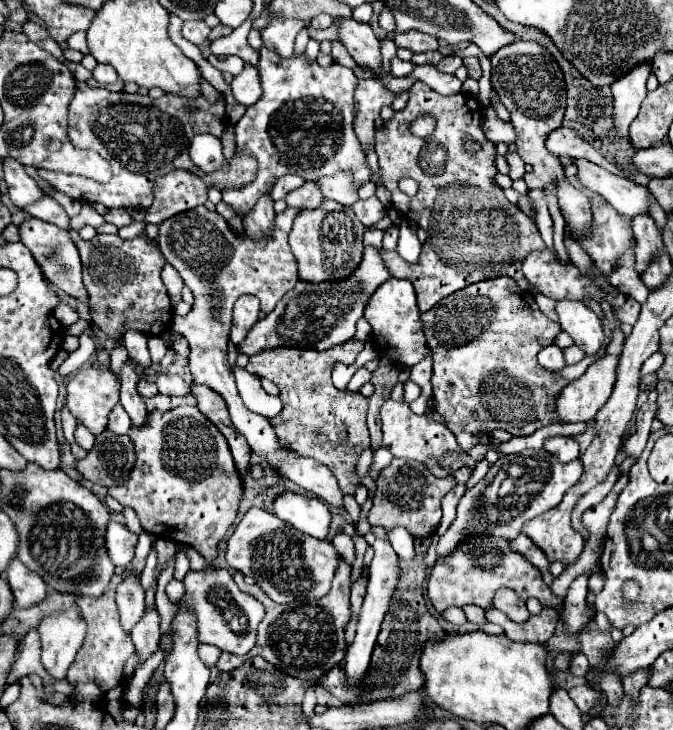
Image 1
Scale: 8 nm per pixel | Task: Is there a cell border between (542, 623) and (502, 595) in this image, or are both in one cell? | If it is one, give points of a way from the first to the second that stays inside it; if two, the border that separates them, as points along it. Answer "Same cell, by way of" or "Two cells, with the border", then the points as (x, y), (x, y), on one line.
Two cells, with the border (492, 607), (506, 614), (517, 624), (525, 624), (532, 616)

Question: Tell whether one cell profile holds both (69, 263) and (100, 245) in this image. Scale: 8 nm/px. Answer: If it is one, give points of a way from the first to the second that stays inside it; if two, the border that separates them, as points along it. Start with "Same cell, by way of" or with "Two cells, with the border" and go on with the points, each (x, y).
Two cells, with the border (75, 244), (77, 250), (79, 251), (80, 259), (82, 262), (82, 281), (85, 285), (85, 288), (87, 289), (87, 292), (89, 293), (90, 309)

